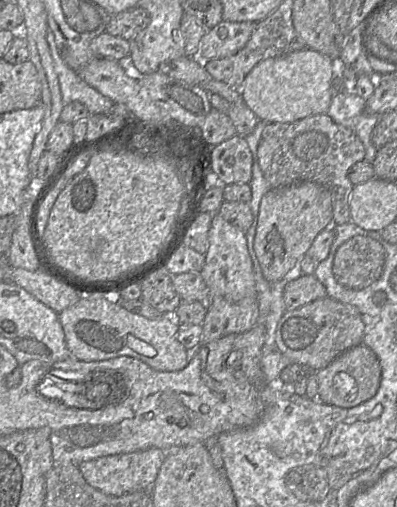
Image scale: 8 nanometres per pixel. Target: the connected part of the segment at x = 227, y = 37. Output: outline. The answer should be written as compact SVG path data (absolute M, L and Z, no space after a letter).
M221 21L207 30L199 43L201 54L210 60L222 59L235 55L249 41L254 22Z

